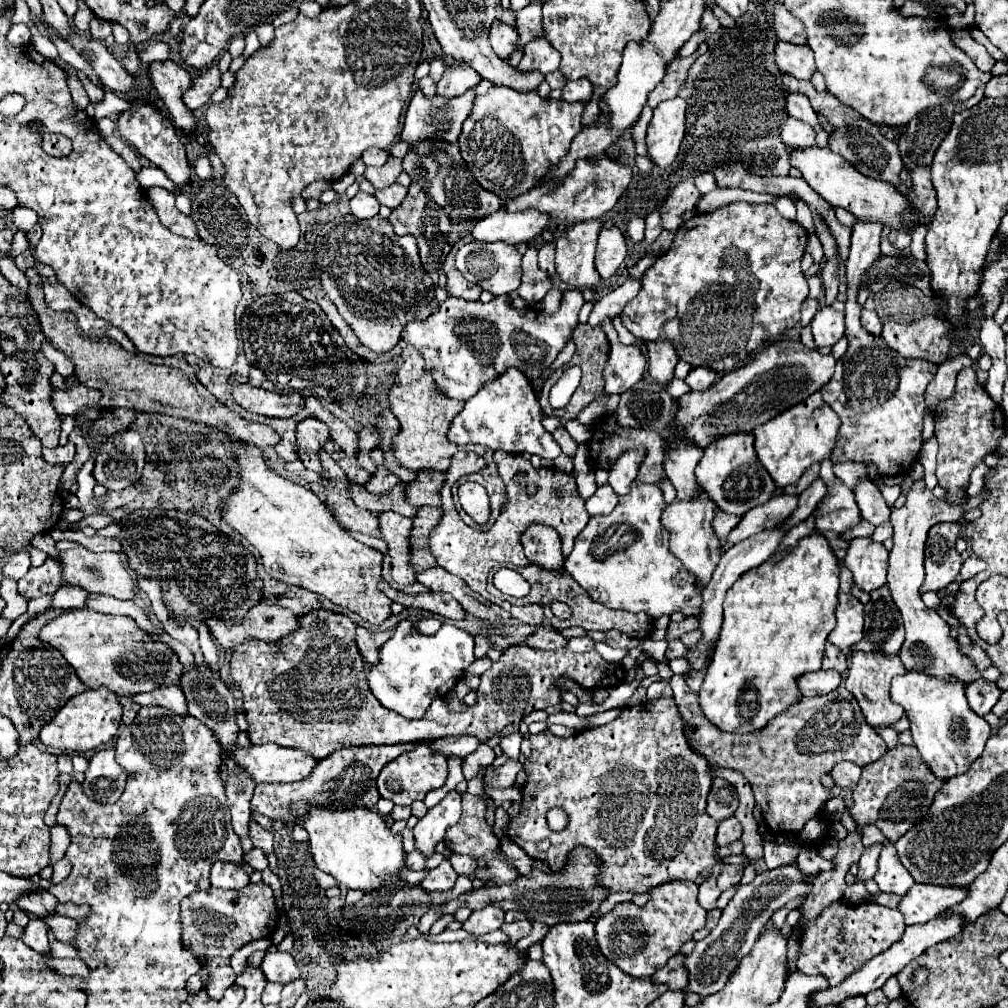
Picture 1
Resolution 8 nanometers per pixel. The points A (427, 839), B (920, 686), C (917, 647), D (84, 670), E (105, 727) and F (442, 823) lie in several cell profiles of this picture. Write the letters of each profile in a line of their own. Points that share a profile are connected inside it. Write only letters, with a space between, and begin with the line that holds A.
A F
B
C
D
E

